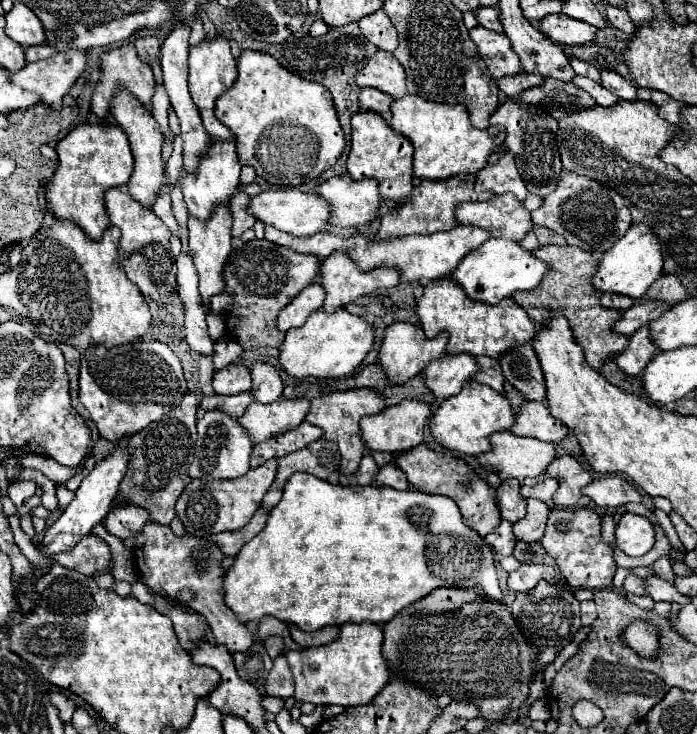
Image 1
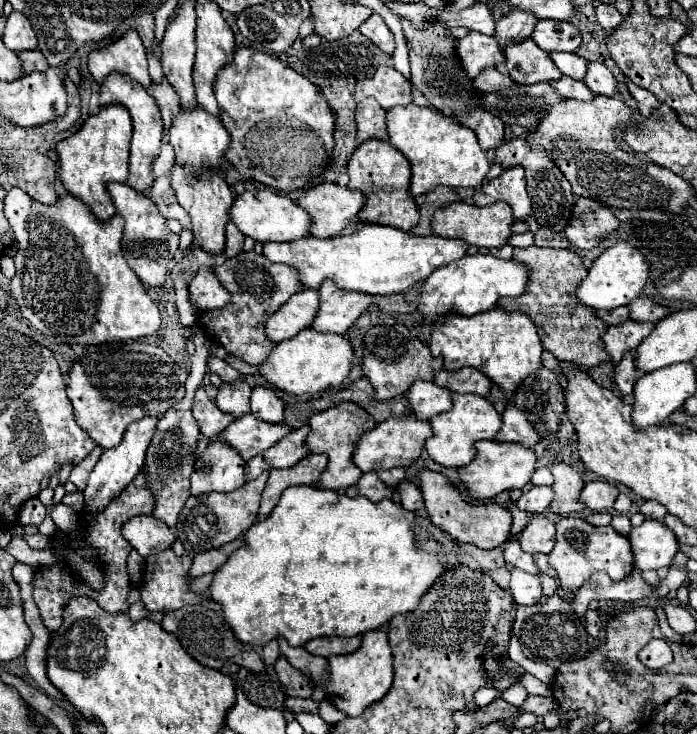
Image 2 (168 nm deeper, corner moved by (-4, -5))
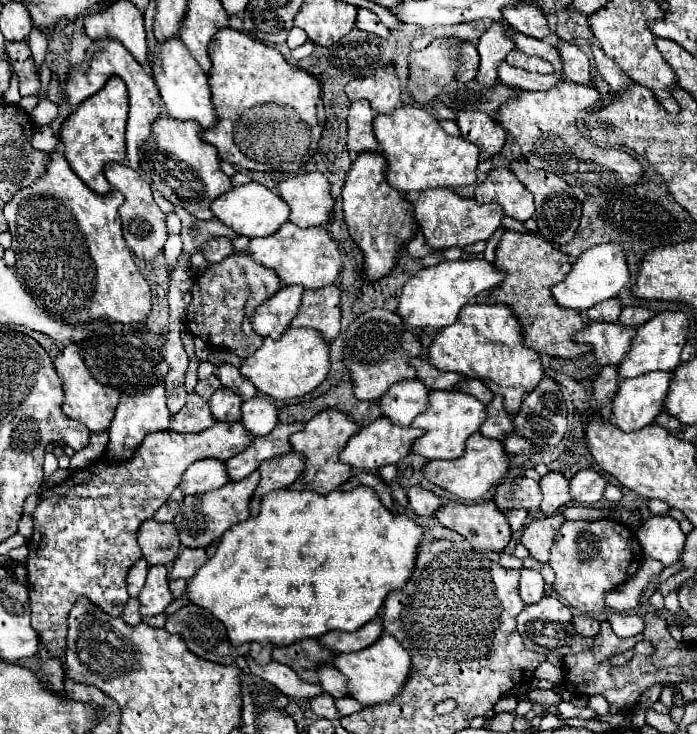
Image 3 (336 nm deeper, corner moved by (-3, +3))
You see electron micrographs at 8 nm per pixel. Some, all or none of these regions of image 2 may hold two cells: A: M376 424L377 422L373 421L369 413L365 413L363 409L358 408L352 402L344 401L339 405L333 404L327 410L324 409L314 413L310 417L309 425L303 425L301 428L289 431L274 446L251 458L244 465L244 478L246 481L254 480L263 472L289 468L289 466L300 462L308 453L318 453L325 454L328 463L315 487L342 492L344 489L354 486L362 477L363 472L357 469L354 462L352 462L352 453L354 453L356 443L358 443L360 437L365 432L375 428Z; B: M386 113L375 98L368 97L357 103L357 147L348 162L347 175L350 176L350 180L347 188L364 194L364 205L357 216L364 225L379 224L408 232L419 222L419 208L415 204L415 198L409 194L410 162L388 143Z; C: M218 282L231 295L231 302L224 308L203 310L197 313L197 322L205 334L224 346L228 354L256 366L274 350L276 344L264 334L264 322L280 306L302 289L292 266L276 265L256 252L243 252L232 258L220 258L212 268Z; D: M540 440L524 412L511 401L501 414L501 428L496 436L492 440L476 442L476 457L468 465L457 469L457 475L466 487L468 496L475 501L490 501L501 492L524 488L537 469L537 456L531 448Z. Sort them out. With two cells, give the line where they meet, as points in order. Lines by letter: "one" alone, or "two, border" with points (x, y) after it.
A: two, border (309, 424), (309, 432), (304, 441), (305, 447), (309, 452)
B: two, border (387, 142), (380, 139), (372, 139), (357, 145)
C: one
D: two, border (492, 439), (495, 441), (520, 443), (530, 448)

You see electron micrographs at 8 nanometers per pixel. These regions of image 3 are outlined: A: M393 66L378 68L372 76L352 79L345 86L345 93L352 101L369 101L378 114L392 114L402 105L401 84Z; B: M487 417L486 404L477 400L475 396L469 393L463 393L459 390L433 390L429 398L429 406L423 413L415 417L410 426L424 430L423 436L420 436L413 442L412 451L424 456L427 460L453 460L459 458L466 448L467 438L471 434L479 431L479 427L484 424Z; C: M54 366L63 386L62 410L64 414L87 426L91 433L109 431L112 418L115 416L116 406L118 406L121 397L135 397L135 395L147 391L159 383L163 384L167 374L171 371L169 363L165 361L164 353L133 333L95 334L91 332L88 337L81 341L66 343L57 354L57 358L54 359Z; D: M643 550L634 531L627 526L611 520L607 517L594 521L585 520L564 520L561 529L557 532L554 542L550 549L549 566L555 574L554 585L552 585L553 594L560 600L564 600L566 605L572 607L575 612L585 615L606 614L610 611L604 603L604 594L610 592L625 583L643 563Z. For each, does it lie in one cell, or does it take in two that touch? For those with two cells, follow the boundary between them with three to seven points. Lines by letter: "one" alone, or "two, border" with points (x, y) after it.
A: one
B: one
C: one
D: one

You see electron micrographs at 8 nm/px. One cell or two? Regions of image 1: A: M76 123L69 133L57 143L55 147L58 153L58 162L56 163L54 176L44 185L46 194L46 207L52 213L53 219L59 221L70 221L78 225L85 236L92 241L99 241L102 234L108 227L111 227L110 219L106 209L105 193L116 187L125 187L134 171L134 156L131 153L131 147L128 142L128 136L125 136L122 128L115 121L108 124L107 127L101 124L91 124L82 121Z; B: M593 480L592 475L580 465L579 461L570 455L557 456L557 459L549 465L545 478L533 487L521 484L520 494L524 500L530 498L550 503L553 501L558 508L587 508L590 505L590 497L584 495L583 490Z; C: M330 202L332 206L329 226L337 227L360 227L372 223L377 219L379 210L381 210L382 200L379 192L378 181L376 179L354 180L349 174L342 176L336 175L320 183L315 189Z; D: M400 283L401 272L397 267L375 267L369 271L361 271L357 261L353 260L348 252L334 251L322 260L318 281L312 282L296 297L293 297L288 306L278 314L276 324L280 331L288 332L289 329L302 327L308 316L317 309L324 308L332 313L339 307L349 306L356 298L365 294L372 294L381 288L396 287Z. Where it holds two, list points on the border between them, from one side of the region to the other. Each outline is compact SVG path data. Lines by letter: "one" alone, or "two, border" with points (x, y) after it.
A: one
B: two, border (546, 475), (551, 476), (558, 484), (551, 496), (553, 500)
C: one
D: two, border (318, 280), (325, 293), (323, 307)

